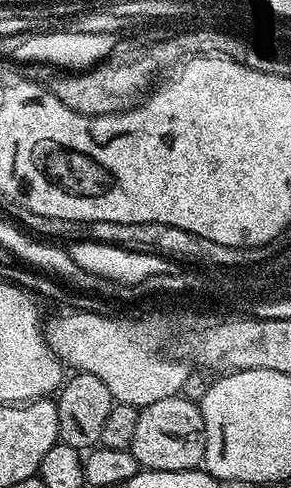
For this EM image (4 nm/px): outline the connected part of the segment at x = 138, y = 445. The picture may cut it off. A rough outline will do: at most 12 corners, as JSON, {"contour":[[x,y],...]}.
{"contour":[[178,394],[140,409],[131,451],[150,472],[205,462],[200,403]]}

